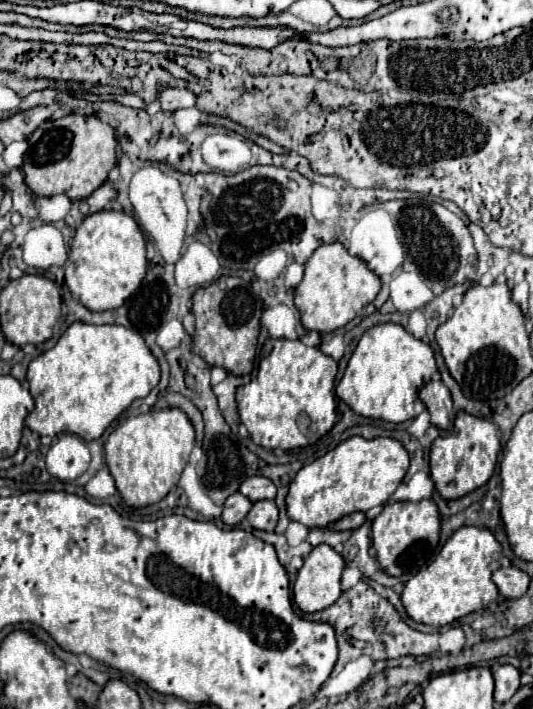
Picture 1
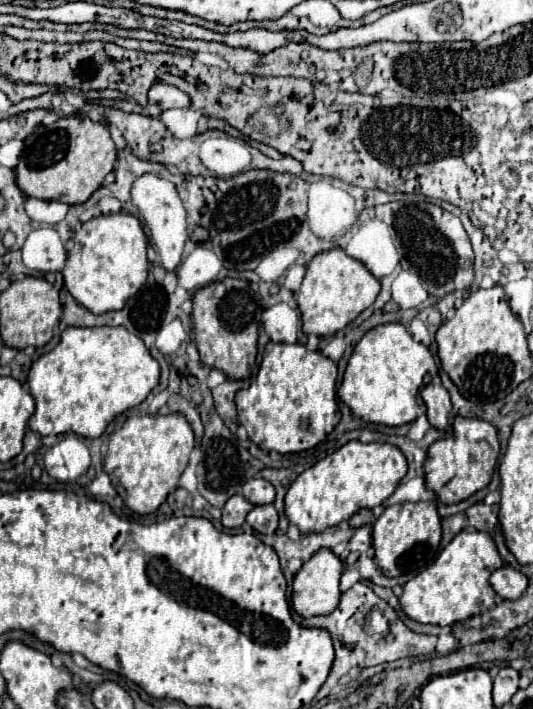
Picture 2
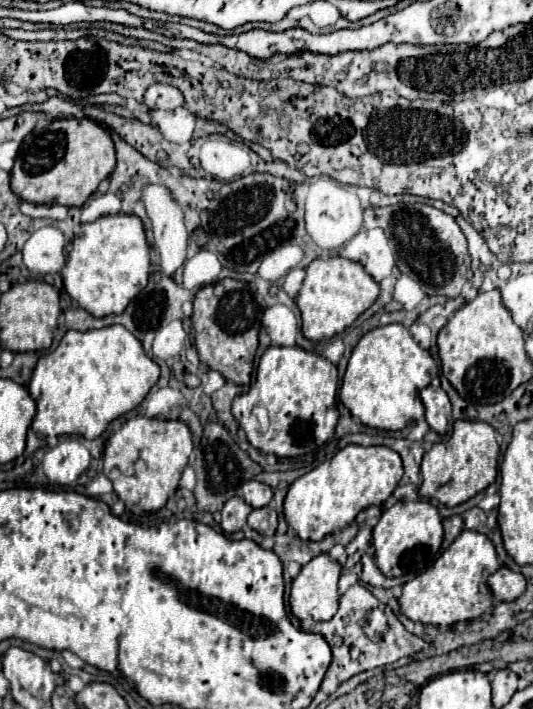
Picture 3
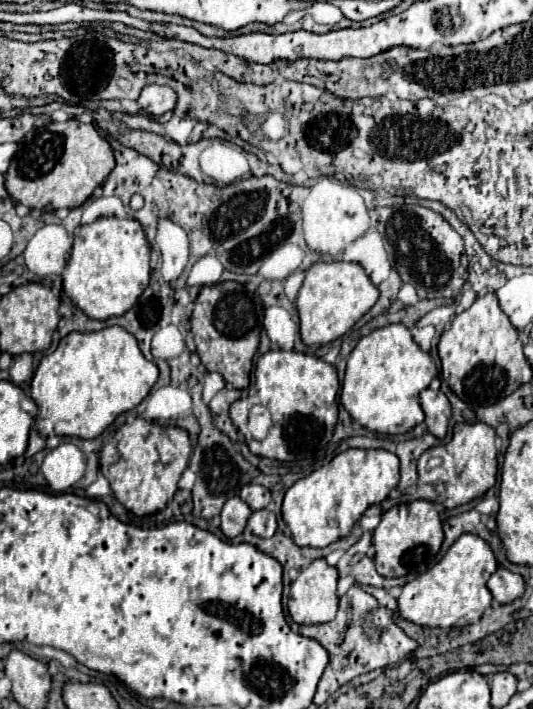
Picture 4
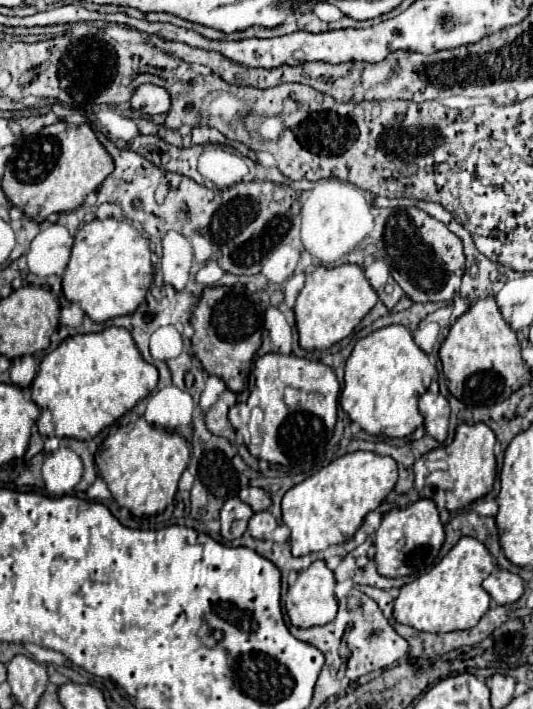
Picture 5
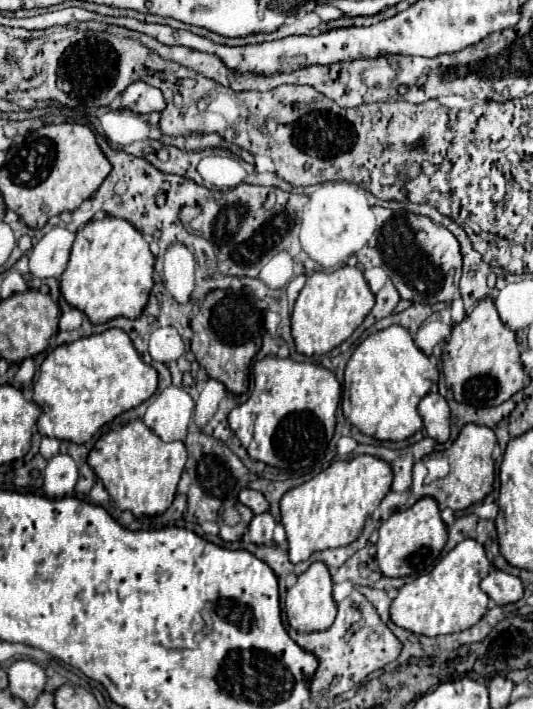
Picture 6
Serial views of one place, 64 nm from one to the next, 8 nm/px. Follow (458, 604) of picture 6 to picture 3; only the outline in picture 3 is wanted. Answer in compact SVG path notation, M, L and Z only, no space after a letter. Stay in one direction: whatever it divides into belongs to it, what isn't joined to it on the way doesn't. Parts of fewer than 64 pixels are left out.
M464 530L444 552L442 556L434 562L432 568L428 568L424 574L416 576L414 580L406 582L402 586L402 596L398 598L400 602L400 612L404 612L404 616L408 616L414 622L422 622L422 624L432 624L432 626L452 626L456 622L468 622L468 620L476 620L480 618L490 606L492 606L492 592L488 588L488 576L494 574L500 568L494 544L480 532L472 532L472 530Z

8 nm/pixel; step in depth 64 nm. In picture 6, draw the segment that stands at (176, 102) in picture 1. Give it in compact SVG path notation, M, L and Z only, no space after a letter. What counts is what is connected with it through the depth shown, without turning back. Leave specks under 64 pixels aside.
M132 82L122 94L122 106L130 108L138 114L150 114L150 112L162 112L166 108L164 96L158 88L146 84L146 82Z

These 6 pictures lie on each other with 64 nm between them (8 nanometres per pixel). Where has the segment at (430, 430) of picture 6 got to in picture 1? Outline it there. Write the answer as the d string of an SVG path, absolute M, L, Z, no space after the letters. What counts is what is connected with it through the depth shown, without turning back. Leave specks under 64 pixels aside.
M434 374L432 380L420 390L420 400L426 404L428 414L430 414L430 422L436 428L448 430L450 422L452 422L452 398L448 388L442 384L440 374Z

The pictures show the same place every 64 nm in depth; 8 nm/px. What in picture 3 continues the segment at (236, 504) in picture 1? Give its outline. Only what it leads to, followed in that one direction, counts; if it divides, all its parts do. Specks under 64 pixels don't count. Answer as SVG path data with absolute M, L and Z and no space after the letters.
M240 496L230 498L230 500L224 504L224 508L222 508L222 522L220 522L222 530L224 530L226 534L238 532L238 530L246 524L246 518L248 518L250 512L252 512L252 506L246 504Z

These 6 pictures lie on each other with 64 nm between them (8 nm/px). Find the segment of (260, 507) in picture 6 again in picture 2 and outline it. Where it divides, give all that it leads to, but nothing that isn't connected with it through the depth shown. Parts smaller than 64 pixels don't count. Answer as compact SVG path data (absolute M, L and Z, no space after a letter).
M252 478L252 480L244 482L242 496L256 506L256 504L272 504L276 492L274 492L274 486L268 480Z

